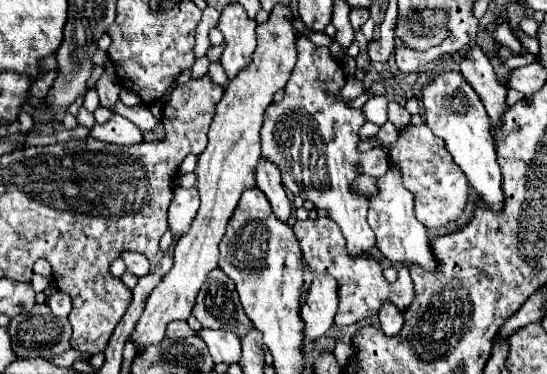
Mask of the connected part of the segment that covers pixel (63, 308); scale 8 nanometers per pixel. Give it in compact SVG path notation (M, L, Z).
M55 291L53 297L47 299L47 305L51 307L51 311L57 315L57 317L67 317L71 313L71 297L65 295L63 291Z

